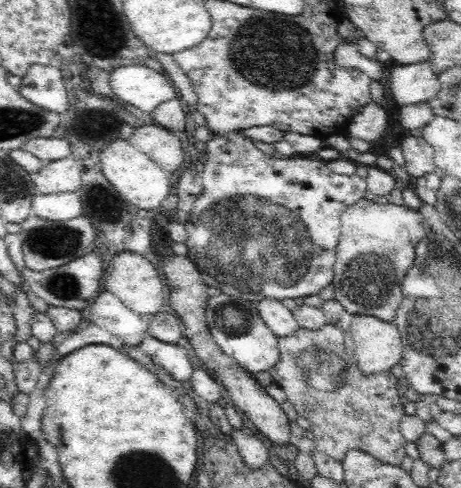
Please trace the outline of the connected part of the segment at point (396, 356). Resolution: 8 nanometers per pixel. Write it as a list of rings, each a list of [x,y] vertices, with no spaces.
[[[353,315],[350,338],[354,344],[356,366],[363,375],[392,369],[403,357],[398,327],[375,316]]]

